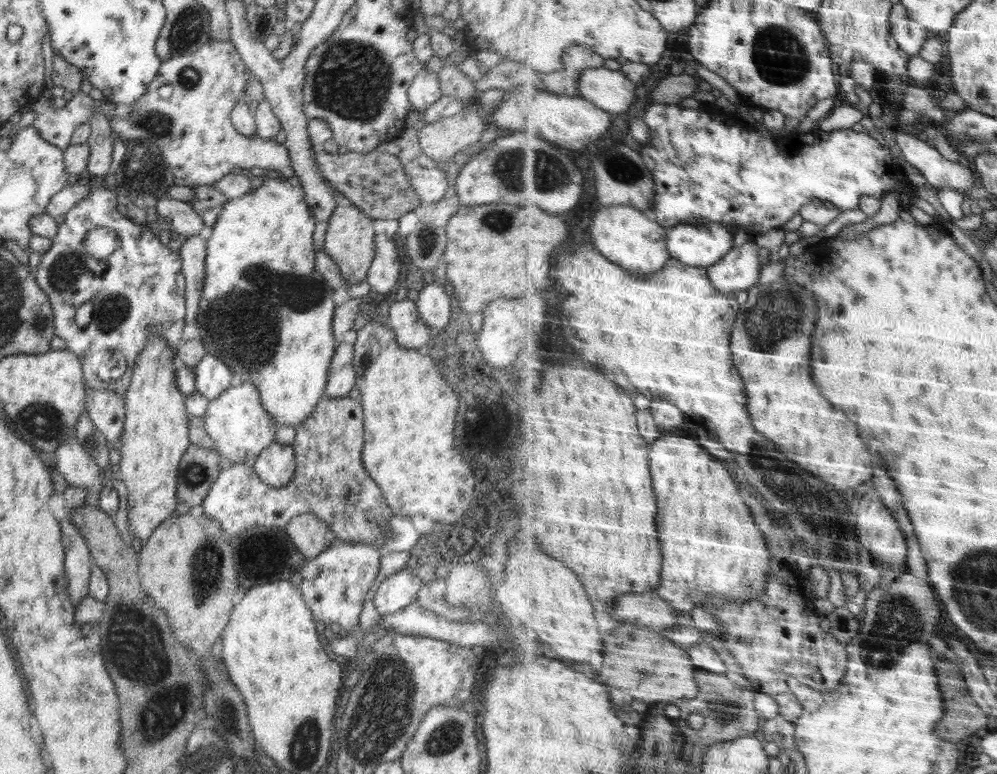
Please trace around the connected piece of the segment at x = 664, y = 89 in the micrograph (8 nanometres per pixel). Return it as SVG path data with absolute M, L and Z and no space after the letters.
M682 73L679 76L668 76L652 92L652 99L659 104L679 104L685 98L694 98L700 91L700 79L697 75Z

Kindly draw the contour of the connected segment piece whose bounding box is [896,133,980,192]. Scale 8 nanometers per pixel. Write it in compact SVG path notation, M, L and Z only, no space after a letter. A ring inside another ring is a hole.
M918 133L897 134L896 142L905 160L919 169L936 188L970 190L980 184L979 174L971 167L948 160L932 143Z

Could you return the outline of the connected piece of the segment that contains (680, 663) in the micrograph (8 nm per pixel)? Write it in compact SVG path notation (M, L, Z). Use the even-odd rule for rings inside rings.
M624 624L605 642L600 680L614 690L623 690L649 706L686 698L696 698L701 688L696 680L696 664L686 650L661 635L658 630L636 624Z

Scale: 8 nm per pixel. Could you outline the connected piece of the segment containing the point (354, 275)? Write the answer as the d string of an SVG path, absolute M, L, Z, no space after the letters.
M355 205L338 206L330 216L326 229L323 250L338 265L340 274L347 282L346 287L354 286L367 278L367 272L375 255L373 225L374 219Z

